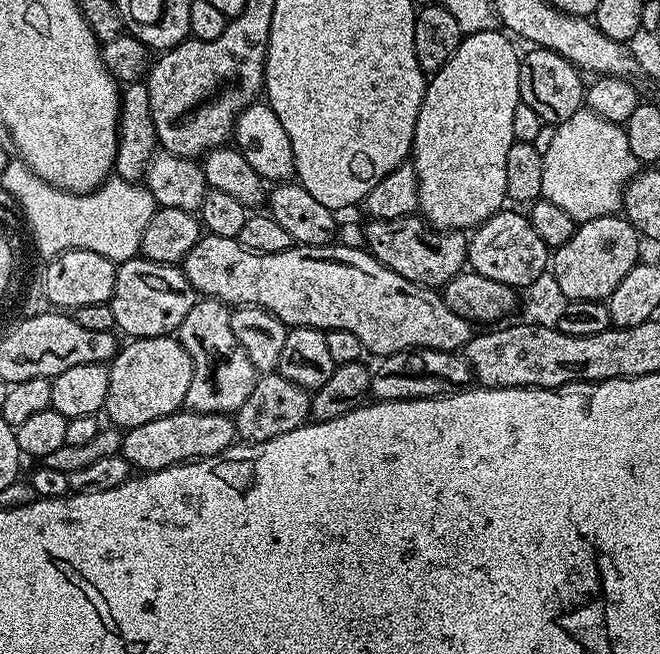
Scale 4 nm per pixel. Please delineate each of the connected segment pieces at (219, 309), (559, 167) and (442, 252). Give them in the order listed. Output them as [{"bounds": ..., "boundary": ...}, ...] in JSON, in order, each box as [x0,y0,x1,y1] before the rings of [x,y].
[{"bounds":[178,298,258,414],"boundary":[[[200,298],[196,305],[182,318],[182,326],[178,330],[178,339],[181,346],[190,354],[192,363],[192,377],[190,378],[190,390],[186,390],[184,408],[189,412],[226,412],[235,414],[250,398],[250,390],[254,390],[258,379],[255,366],[246,356],[246,350],[242,348],[238,338],[234,336],[234,329],[230,324],[229,305],[218,299]]]},{"bounds":[543,110,638,222],"boundary":[[[581,110],[566,122],[555,125],[548,148],[543,149],[543,199],[562,206],[573,220],[583,222],[598,216],[619,213],[624,207],[626,189],[638,168],[623,127],[604,120],[598,114]]]},{"bounds":[364,214,469,289],"boundary":[[[413,214],[393,220],[367,221],[364,238],[368,252],[395,274],[426,288],[443,289],[468,264],[469,237],[460,230],[433,228],[423,215]]]}]

